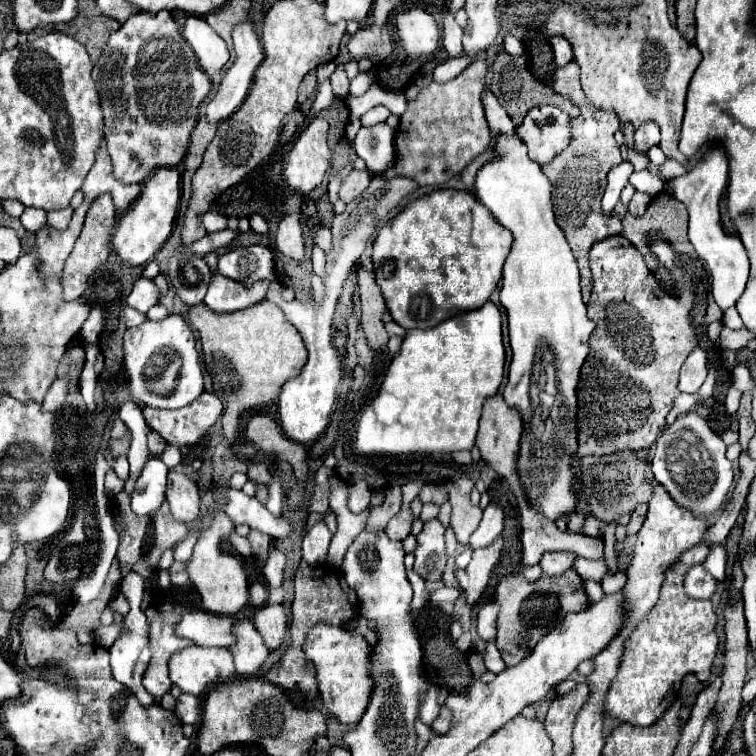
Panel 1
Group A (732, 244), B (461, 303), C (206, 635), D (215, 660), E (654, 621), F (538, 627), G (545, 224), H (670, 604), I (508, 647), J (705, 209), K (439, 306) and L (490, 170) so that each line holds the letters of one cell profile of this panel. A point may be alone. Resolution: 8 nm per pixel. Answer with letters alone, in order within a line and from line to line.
A J
B K
C
D
E H
F I
G L

